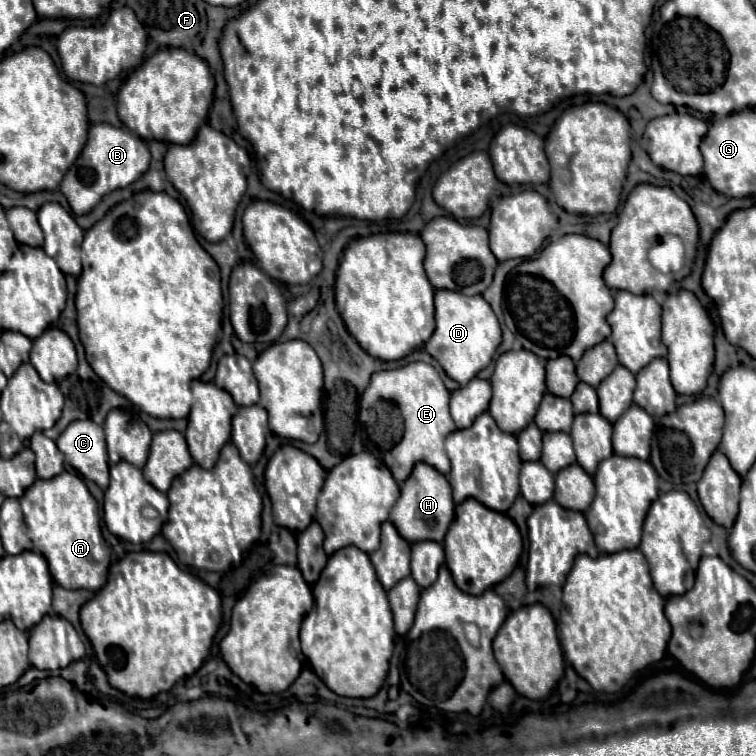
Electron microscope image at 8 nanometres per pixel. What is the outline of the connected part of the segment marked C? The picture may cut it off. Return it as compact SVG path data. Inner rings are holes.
M74 420L56 440L66 462L102 490L108 486L108 452L102 426L92 420Z

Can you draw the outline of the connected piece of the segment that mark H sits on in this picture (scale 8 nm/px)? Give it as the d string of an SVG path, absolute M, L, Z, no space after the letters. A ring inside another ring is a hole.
M424 462L416 464L408 480L402 484L400 498L390 512L392 524L396 524L396 530L408 542L420 542L420 540L442 542L452 518L454 518L454 500L448 480L430 464Z

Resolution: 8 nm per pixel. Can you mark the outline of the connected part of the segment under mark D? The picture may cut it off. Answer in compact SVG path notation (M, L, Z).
M440 292L434 294L436 308L436 328L430 340L424 344L424 350L434 356L446 374L458 384L472 380L482 368L486 368L502 340L502 330L496 314L482 295L466 296L462 292Z

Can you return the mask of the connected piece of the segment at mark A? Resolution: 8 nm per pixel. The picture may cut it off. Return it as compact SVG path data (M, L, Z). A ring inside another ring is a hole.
M62 472L50 480L36 480L20 498L28 538L48 560L50 574L62 588L100 590L107 581L111 565L110 548L100 530L98 502L88 492L78 474Z

